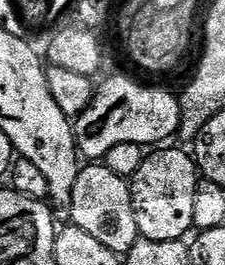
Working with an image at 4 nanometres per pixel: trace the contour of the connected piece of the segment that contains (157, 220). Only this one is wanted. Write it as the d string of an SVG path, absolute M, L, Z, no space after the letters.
M168 147L149 152L142 167L138 167L138 171L130 178L134 219L138 223L140 236L145 241L184 241L187 233L191 234L194 229L194 195L198 184L198 170L191 152L164 148Z

